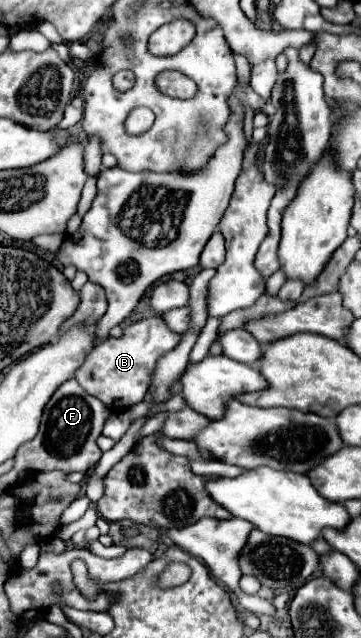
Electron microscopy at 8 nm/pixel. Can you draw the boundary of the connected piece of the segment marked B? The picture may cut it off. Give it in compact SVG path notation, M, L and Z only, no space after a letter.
M160 316L140 320L128 326L122 338L106 338L102 344L98 344L90 352L84 366L76 372L76 380L90 396L104 402L108 410L126 410L144 400L150 386L150 374L154 374L154 362L158 362L166 350L178 346L180 338L182 334L174 334Z

